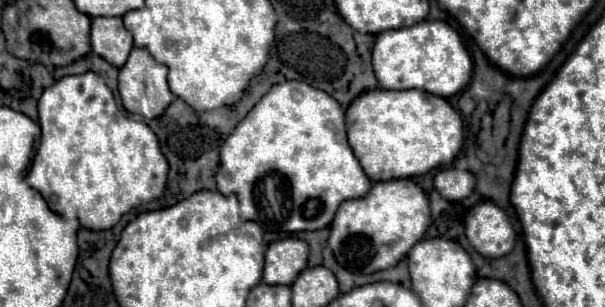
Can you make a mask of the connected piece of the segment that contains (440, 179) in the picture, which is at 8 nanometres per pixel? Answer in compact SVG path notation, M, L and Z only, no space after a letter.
M446 168L434 176L434 188L450 202L464 200L474 190L474 174L468 170Z

